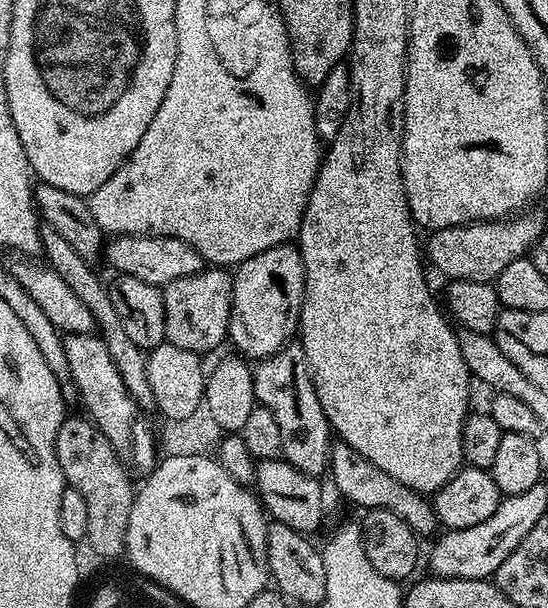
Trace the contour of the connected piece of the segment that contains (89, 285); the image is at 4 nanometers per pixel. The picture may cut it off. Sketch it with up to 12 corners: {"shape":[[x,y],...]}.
{"shape":[[41,224],[44,263],[91,310],[131,398],[152,409],[146,353],[123,330],[107,284]]}

